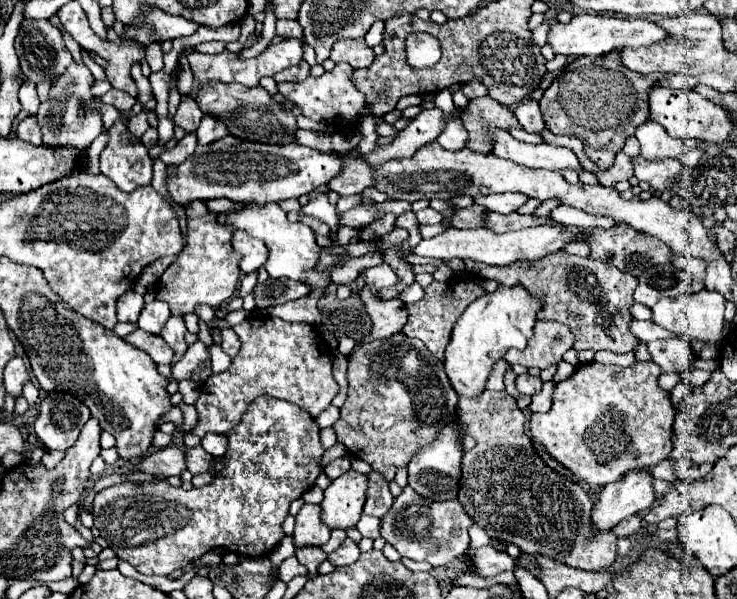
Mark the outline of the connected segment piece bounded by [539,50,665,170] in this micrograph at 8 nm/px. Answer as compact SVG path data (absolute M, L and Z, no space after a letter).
M613 50L605 56L583 56L569 62L551 82L539 100L547 130L557 136L575 136L583 142L585 154L607 170L625 140L635 128L649 120L649 90L659 84L665 74L637 74L623 66L621 52Z

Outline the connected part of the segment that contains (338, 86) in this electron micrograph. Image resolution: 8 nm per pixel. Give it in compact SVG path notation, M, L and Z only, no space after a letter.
M345 62L335 64L335 68L331 72L325 72L319 78L309 76L303 82L281 82L277 84L279 94L283 94L287 100L291 100L303 116L315 120L315 122L331 122L335 126L341 126L341 130L351 130L357 126L357 120L365 114L373 116L373 110L367 102L367 96L355 86L353 82L353 68Z

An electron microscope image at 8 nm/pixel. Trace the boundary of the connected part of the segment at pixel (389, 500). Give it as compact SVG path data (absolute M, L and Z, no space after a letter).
M371 472L371 474L369 474L367 502L365 502L363 514L383 518L385 512L389 512L391 504L393 504L393 496L391 496L391 492L389 492L387 482L383 480L383 476L381 476L379 472Z

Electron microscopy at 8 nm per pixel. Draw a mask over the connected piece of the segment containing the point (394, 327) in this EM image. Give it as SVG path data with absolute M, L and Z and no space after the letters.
M363 288L361 290L361 302L363 302L367 314L371 318L373 328L365 338L361 338L355 344L355 348L365 346L365 344L369 344L373 340L381 340L385 336L389 338L391 334L401 332L401 328L405 326L407 316L405 316L405 304L401 300L397 300L397 298L379 300L375 294L371 294L369 288Z

